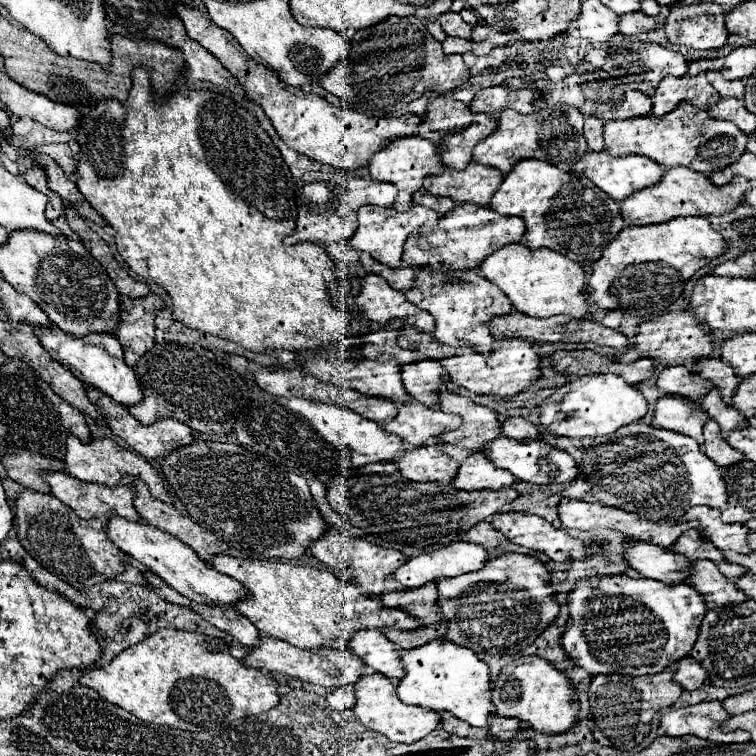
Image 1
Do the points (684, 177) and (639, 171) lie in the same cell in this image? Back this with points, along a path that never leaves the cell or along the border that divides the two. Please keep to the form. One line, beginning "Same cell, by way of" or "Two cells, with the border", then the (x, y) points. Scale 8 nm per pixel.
Two cells, with the border (619, 201), (627, 199), (627, 196), (630, 196), (633, 192), (642, 191), (643, 188), (658, 184), (659, 180), (662, 180), (666, 169)

